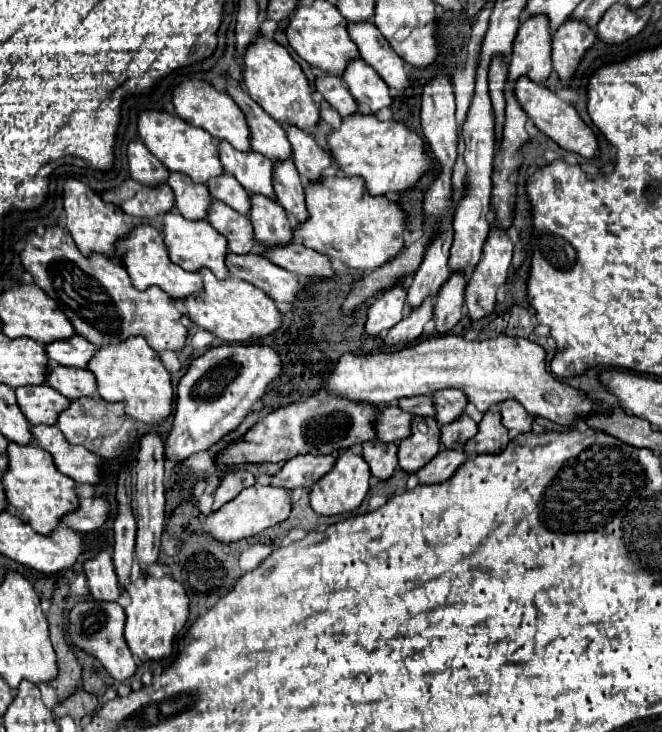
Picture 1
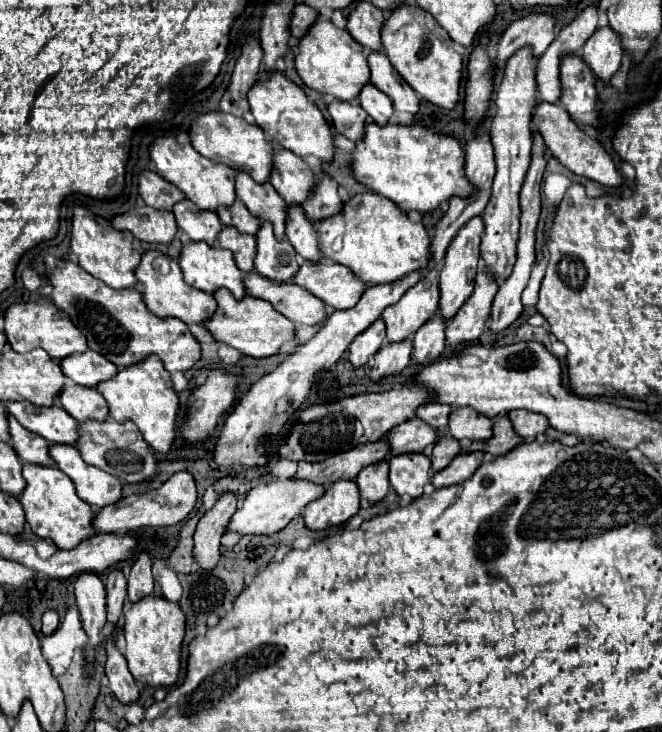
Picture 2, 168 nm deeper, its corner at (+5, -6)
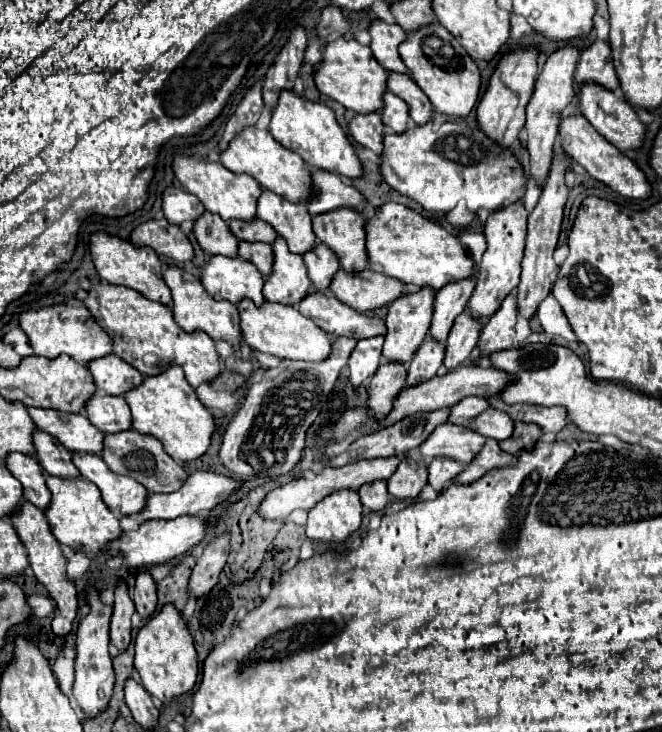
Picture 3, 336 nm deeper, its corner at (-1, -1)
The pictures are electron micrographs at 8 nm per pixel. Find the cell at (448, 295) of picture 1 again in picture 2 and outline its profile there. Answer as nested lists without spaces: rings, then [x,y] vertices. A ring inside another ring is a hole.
[[[436,315],[416,331],[416,335],[412,337],[414,363],[430,365],[442,355],[442,351],[446,347],[444,327],[446,327],[446,321],[440,315]]]

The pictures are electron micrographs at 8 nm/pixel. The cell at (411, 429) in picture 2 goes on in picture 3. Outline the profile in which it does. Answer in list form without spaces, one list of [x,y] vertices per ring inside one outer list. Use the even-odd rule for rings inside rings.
[[[446,422],[436,426],[436,430],[428,436],[424,444],[418,446],[418,450],[422,458],[428,460],[428,464],[436,456],[448,456],[468,464],[474,458],[474,454],[482,450],[484,442],[486,442],[484,436],[468,430],[466,426],[456,426]]]

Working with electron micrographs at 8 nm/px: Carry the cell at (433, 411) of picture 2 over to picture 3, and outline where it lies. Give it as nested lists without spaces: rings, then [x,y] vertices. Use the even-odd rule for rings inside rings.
[[[480,396],[462,398],[456,406],[450,408],[448,422],[452,422],[452,424],[468,424],[470,418],[474,418],[474,416],[480,414],[480,412],[484,412],[486,408],[488,408],[486,398],[480,398]]]

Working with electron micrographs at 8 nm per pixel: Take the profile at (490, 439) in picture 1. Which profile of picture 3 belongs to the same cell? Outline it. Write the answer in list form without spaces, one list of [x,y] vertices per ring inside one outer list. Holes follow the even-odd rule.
[[[514,422],[514,434],[506,440],[500,440],[500,448],[508,454],[518,454],[520,450],[528,450],[534,446],[534,442],[542,436],[542,430],[536,424],[526,422]]]

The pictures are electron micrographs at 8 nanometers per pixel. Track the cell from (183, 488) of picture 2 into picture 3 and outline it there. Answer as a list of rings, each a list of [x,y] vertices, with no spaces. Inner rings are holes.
[[[194,472],[186,478],[186,482],[182,484],[180,490],[176,492],[170,492],[170,494],[148,494],[146,498],[146,506],[130,516],[134,520],[140,520],[140,522],[146,522],[146,520],[152,520],[152,518],[178,518],[178,516],[198,516],[198,514],[204,514],[208,510],[212,510],[218,502],[226,500],[228,494],[238,486],[238,478],[228,478],[228,476],[220,476],[216,472]]]

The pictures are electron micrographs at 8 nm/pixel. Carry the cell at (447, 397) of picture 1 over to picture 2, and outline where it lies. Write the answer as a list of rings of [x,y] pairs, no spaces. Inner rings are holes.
[[[458,407],[456,411],[452,411],[448,427],[452,437],[458,441],[486,441],[492,435],[492,419],[470,407]]]

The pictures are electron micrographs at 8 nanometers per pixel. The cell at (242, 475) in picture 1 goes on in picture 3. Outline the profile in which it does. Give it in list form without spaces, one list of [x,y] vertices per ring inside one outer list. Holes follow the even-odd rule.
[[[228,532],[210,540],[210,544],[204,548],[202,556],[198,558],[198,562],[192,570],[190,584],[188,584],[190,596],[202,598],[216,586],[218,576],[228,558],[228,550],[230,550],[230,534]]]

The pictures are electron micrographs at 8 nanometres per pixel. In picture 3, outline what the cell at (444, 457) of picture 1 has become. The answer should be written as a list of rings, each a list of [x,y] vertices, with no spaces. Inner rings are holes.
[[[486,440],[484,448],[476,454],[476,458],[454,480],[460,484],[470,484],[470,482],[482,478],[488,470],[498,468],[498,466],[508,466],[514,462],[516,462],[516,456],[502,452],[496,440]]]

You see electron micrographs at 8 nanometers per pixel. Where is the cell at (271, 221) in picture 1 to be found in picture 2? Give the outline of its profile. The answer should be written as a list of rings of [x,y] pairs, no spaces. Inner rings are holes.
[[[262,223],[258,235],[258,255],[256,255],[256,271],[266,279],[276,283],[292,283],[294,273],[298,271],[298,255],[288,241],[278,241],[272,233],[270,223]]]

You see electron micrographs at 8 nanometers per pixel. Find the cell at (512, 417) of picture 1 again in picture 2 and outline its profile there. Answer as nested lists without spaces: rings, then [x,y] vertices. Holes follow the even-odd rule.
[[[516,409],[508,413],[510,421],[514,423],[514,429],[524,439],[536,439],[538,433],[544,433],[548,429],[548,419],[540,413],[530,413],[526,409]]]

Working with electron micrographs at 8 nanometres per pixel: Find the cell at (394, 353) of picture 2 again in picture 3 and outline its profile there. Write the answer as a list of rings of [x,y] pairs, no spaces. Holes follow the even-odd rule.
[[[400,362],[380,364],[368,386],[368,408],[374,418],[384,418],[392,410],[392,398],[406,384],[406,366]]]

